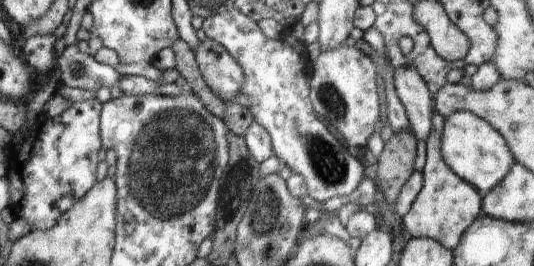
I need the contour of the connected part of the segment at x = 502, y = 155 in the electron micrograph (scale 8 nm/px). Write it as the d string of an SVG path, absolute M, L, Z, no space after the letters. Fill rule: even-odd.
M454 110L444 118L440 151L448 167L477 191L495 188L516 162L503 135L487 121L466 110Z

